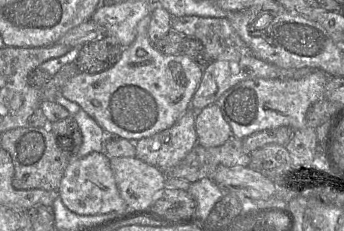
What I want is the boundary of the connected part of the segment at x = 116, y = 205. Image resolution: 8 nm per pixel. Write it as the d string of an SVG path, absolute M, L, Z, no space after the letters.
M92 152L83 158L71 156L57 193L65 207L78 215L120 214L128 209L118 191L110 158L104 152Z

